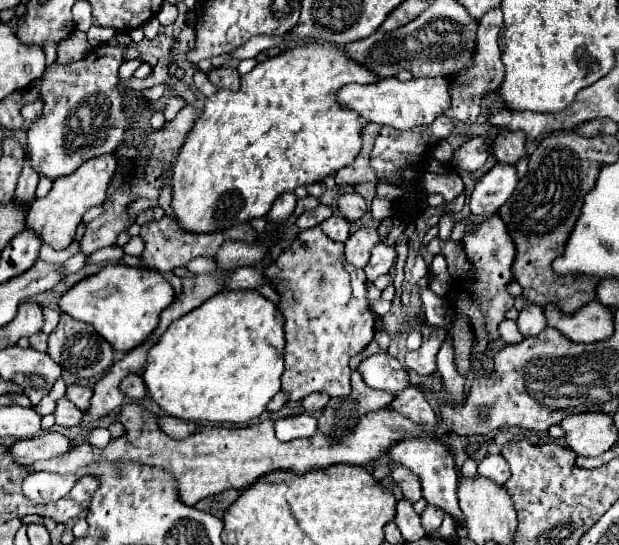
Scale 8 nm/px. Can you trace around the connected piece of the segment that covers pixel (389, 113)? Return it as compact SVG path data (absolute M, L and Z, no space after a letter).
M381 78L377 84L347 84L339 90L337 98L351 110L359 112L363 122L375 122L381 126L391 126L397 130L411 130L415 126L431 124L435 118L443 116L449 108L449 80L447 78L413 78L409 82L399 82L397 78Z

